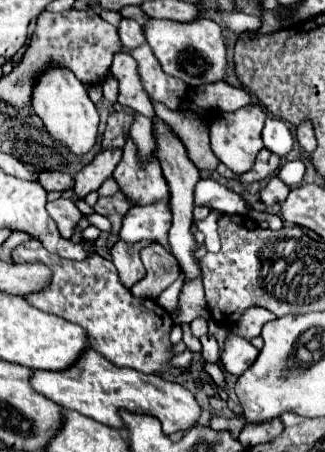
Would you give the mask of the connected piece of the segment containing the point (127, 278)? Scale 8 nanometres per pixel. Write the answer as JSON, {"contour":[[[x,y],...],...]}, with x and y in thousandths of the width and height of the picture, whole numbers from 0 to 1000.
{"contour":[[[360,535],[342,553],[342,566],[348,566],[348,584],[360,588],[366,597],[366,615],[378,624],[385,637],[403,642],[409,628],[422,628],[428,619],[446,615],[446,593],[440,593],[440,580],[428,571],[428,553],[446,549],[458,535],[428,535],[428,540],[409,540],[409,553],[403,553],[403,540],[391,544],[391,535]]]}

